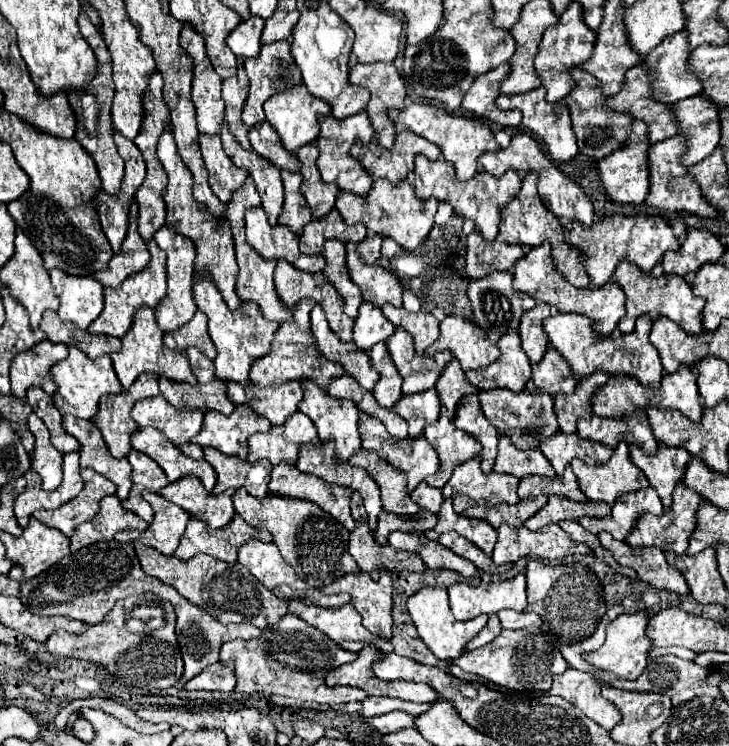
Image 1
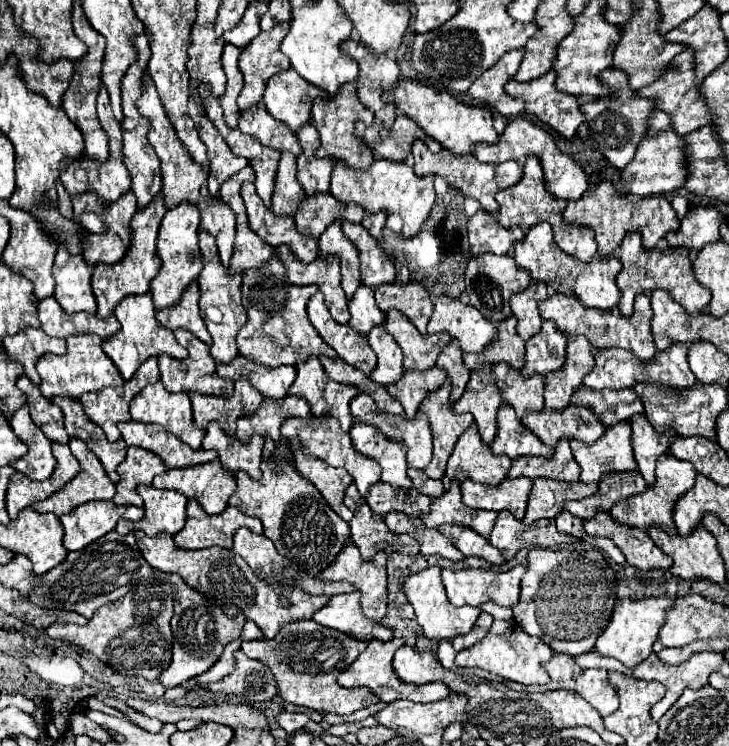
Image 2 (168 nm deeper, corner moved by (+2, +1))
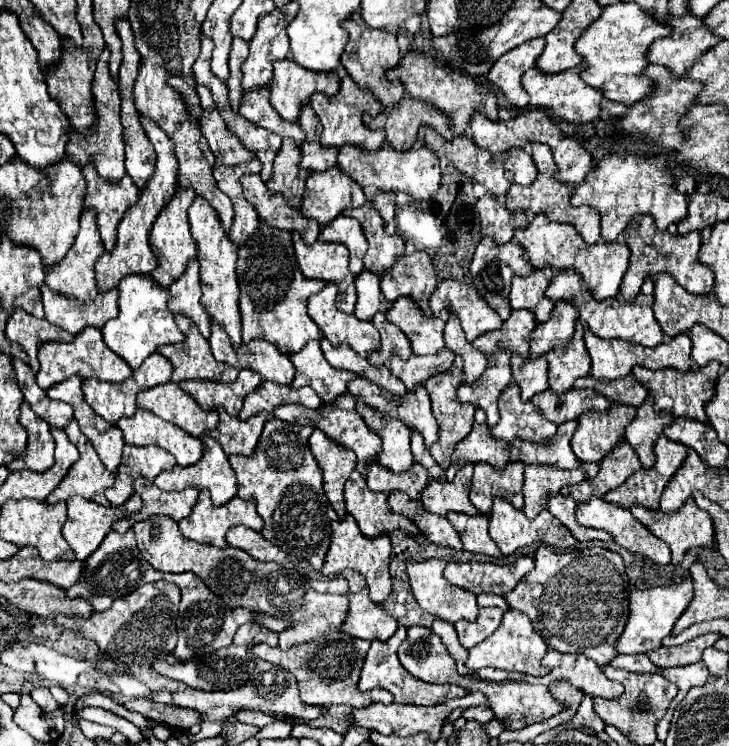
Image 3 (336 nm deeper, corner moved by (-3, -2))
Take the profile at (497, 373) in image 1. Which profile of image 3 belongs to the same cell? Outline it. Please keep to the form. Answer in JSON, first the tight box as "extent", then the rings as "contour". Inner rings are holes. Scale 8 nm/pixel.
{"extent":[472,310,538,358],"contour":[[[512,310],[510,318],[502,324],[502,328],[482,334],[472,344],[484,354],[494,354],[496,350],[504,350],[528,358],[530,332],[534,330],[536,324],[538,322],[536,316],[532,316],[532,310]]]}

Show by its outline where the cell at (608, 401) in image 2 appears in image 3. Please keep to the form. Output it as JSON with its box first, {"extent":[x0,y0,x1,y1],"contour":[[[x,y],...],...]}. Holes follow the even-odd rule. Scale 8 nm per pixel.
{"extent":[574,376,648,406],"contour":[[[584,376],[580,380],[574,382],[574,388],[594,388],[600,394],[604,394],[606,398],[612,398],[612,402],[626,402],[630,406],[640,406],[646,396],[648,390],[632,376],[624,376],[624,378],[616,378],[616,380],[596,380],[594,376]]]}

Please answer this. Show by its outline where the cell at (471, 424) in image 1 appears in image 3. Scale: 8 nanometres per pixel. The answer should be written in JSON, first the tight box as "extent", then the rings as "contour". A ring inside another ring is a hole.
{"extent":[458,352,512,426],"contour":[[[494,352],[488,356],[488,368],[472,384],[460,384],[458,398],[460,402],[470,402],[476,408],[482,408],[488,416],[488,426],[498,422],[498,396],[512,382],[510,370],[510,352]]]}

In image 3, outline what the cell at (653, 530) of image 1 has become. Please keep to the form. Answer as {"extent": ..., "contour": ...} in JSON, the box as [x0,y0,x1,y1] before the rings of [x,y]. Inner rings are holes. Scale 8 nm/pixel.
{"extent":[604,434,686,510],"contour":[[[660,434],[658,440],[656,440],[656,444],[654,444],[654,456],[656,456],[656,462],[654,462],[652,468],[636,470],[632,476],[626,478],[626,482],[622,482],[620,486],[616,486],[614,490],[608,490],[604,494],[604,500],[612,502],[612,504],[626,506],[626,508],[630,508],[634,504],[642,504],[642,506],[648,506],[652,510],[658,510],[660,494],[662,494],[664,486],[668,484],[668,480],[672,478],[672,474],[676,474],[676,470],[682,466],[684,458],[686,458],[686,446],[680,444],[680,442],[672,442],[664,434]]]}

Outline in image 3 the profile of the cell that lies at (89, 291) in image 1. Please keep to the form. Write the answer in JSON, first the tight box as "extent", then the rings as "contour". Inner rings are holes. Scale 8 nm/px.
{"extent":[44,208,104,300],"contour":[[[86,208],[82,212],[82,218],[80,218],[80,232],[72,244],[72,248],[68,250],[68,254],[64,256],[64,260],[48,266],[46,274],[44,274],[44,282],[60,292],[60,294],[66,294],[66,296],[72,296],[72,298],[80,298],[80,300],[88,300],[88,298],[94,298],[96,296],[96,278],[94,278],[94,262],[100,258],[100,254],[104,252],[102,248],[102,242],[100,242],[100,234],[98,234],[98,226],[96,226],[96,212]]]}

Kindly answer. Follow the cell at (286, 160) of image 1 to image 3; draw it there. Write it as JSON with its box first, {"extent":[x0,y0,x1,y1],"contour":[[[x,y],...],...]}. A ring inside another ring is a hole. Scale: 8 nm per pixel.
{"extent":[240,86,306,144],"contour":[[[266,86],[248,90],[242,94],[240,114],[244,118],[248,118],[250,122],[254,122],[256,126],[268,128],[268,130],[280,134],[282,138],[294,138],[296,144],[304,142],[304,138],[306,138],[306,134],[298,122],[288,122],[288,120],[280,118],[280,114],[276,114],[276,110],[270,104],[270,90]]]}

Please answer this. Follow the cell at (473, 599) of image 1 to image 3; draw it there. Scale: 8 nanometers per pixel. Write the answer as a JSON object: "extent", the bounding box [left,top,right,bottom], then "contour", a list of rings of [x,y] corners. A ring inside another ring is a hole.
{"extent":[444,556,534,596],"contour":[[[520,556],[516,562],[512,564],[492,564],[492,562],[448,562],[446,570],[444,570],[444,578],[454,584],[460,586],[464,590],[472,590],[474,594],[480,592],[492,592],[498,596],[504,596],[508,590],[512,590],[530,570],[534,568],[534,558],[532,556]]]}

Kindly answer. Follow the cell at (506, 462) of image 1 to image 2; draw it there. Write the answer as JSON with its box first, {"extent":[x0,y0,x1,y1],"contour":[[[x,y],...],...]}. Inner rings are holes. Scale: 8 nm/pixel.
{"extent":[491,405,555,459],"contour":[[[507,405],[499,409],[497,435],[491,445],[491,451],[493,455],[507,455],[509,459],[519,459],[527,455],[551,459],[555,455],[551,447],[539,443],[539,439],[535,439],[535,435],[531,435],[531,431],[527,431],[527,427],[519,423],[515,411],[511,411],[511,407]]]}

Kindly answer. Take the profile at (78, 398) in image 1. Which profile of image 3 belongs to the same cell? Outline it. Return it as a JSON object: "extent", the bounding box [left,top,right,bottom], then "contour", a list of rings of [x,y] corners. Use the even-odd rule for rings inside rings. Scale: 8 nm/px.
{"extent":[36,326,132,390],"contour":[[[94,326],[84,328],[80,334],[74,336],[70,344],[66,342],[44,342],[44,346],[38,348],[38,360],[40,360],[40,372],[36,374],[38,386],[48,390],[48,386],[54,386],[62,380],[68,380],[72,374],[80,374],[82,378],[100,378],[108,382],[124,382],[128,374],[132,374],[132,368],[114,354],[102,340],[102,332]]]}

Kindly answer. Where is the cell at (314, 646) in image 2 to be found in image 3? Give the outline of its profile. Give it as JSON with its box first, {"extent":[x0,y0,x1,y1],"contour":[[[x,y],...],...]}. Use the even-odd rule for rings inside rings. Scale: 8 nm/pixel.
{"extent":[252,632,394,708],"contour":[[[336,632],[336,634],[328,634],[328,638],[320,638],[320,642],[308,642],[304,646],[296,646],[286,652],[280,648],[272,648],[268,644],[256,644],[252,648],[252,654],[260,660],[266,660],[270,664],[276,664],[292,672],[298,680],[302,702],[308,702],[314,706],[336,702],[336,704],[350,704],[352,708],[366,708],[374,702],[390,704],[394,698],[388,690],[374,688],[362,694],[358,690],[358,678],[360,678],[360,670],[362,670],[368,648],[370,648],[370,642],[352,638],[350,634],[344,634],[344,632]]]}

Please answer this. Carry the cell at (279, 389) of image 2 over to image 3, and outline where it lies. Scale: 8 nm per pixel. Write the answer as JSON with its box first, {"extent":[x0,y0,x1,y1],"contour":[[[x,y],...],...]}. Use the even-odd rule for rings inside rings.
{"extent":[210,322,294,384],"contour":[[[212,322],[210,346],[216,360],[224,360],[240,370],[242,368],[256,370],[262,378],[268,378],[280,384],[292,384],[292,378],[294,378],[292,362],[268,340],[256,338],[248,344],[240,344],[238,348],[234,348],[224,328]]]}

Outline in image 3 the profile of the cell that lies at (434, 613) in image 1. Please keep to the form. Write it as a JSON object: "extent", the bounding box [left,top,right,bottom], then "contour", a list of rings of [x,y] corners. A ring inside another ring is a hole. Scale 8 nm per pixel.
{"extent":[406,558,478,622],"contour":[[[428,558],[428,560],[422,560],[422,562],[410,562],[406,564],[406,570],[408,570],[408,576],[410,576],[410,586],[412,586],[412,594],[416,598],[416,602],[428,610],[434,618],[442,618],[442,620],[448,620],[448,622],[458,622],[458,620],[472,620],[476,618],[478,614],[478,606],[476,606],[476,596],[468,590],[462,590],[458,586],[452,586],[444,576],[442,576],[442,570],[444,570],[446,562],[442,558]]]}

